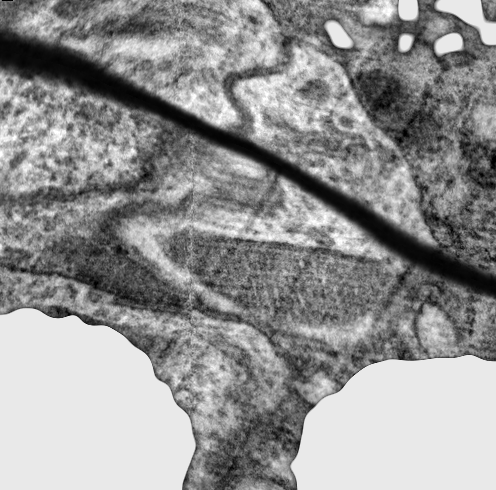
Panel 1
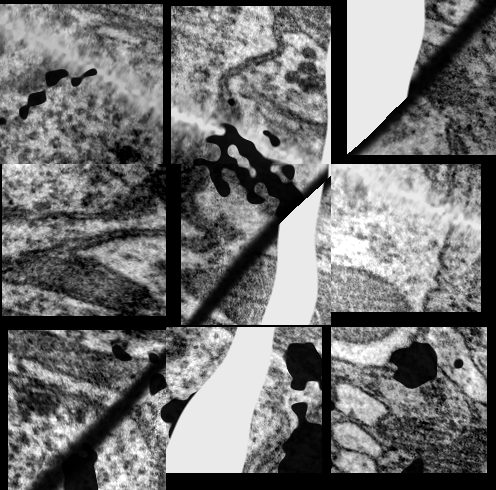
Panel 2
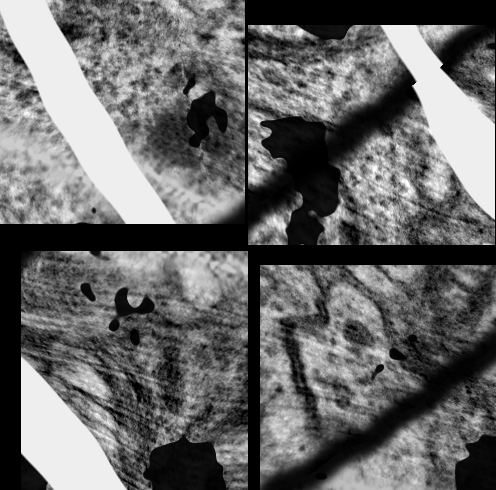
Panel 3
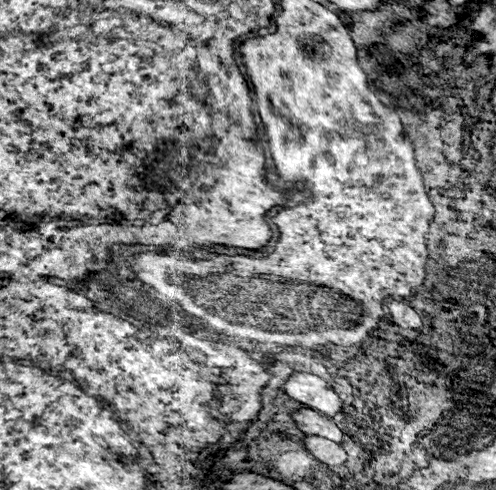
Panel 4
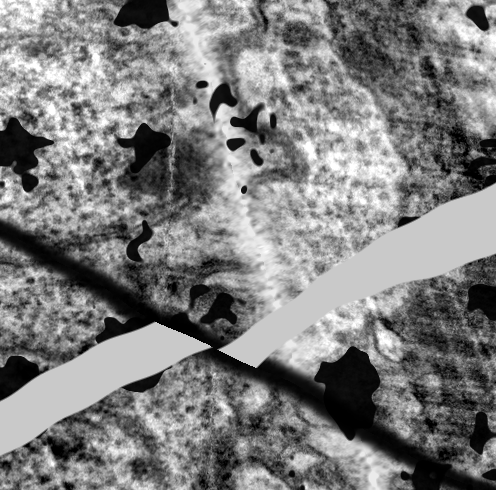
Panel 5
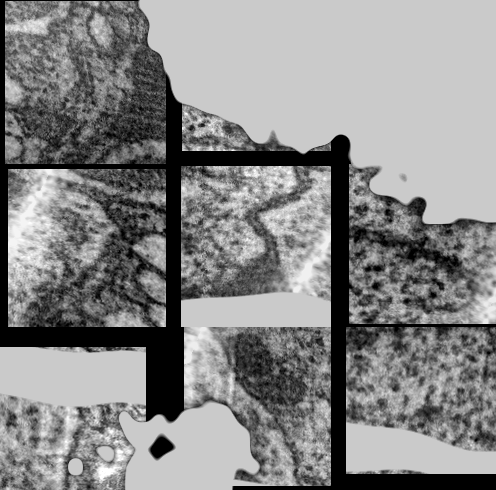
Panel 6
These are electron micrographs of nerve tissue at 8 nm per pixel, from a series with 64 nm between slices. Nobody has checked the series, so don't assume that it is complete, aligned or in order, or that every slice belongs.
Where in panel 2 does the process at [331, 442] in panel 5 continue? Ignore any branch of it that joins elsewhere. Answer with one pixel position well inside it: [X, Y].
[362, 467]

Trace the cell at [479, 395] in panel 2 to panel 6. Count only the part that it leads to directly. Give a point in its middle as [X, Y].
[100, 30]

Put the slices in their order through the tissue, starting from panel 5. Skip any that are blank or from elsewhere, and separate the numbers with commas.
5, 3, 4, 6, 1, 2

